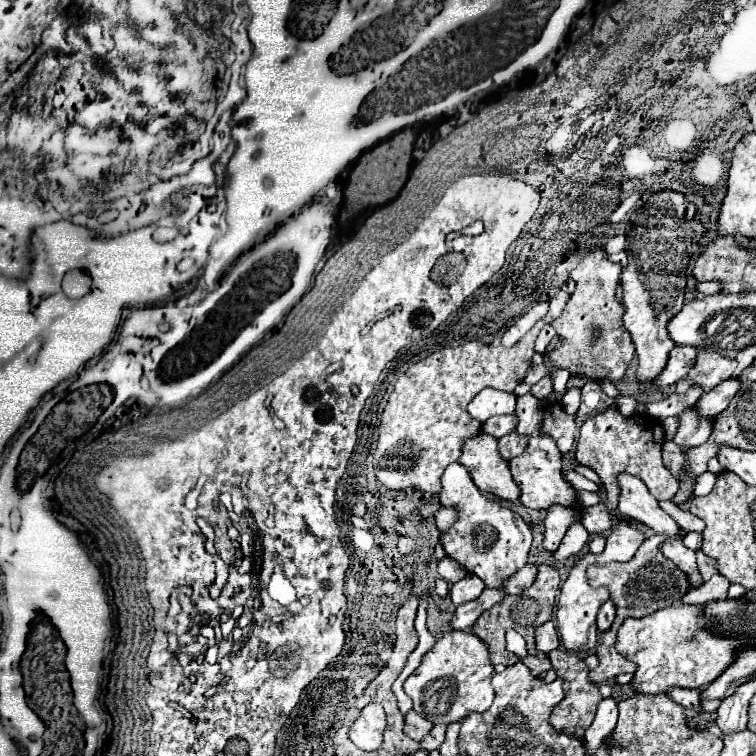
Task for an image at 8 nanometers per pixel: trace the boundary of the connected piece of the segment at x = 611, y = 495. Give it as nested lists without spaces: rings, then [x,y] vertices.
[[[608,408],[604,412],[590,416],[580,426],[580,438],[576,444],[576,462],[590,466],[598,472],[606,488],[606,506],[610,510],[618,506],[618,496],[620,496],[618,476],[622,472],[642,480],[656,500],[672,500],[674,494],[678,492],[678,482],[662,464],[662,444],[664,444],[664,430],[658,420],[646,414],[636,414],[626,418],[620,414],[620,410]]]

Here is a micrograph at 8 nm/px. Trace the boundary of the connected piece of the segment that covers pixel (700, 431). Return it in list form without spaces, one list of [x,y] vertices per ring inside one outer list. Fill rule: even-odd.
[[[696,404],[690,408],[684,408],[678,416],[678,432],[674,436],[674,442],[688,448],[698,446],[708,440],[708,436],[714,430],[714,418],[702,418],[696,410]]]

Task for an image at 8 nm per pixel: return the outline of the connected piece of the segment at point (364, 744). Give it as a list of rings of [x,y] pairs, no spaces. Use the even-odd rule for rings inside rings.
[[[368,704],[354,726],[350,728],[350,740],[362,750],[378,750],[382,744],[382,732],[386,728],[386,714],[380,704]]]

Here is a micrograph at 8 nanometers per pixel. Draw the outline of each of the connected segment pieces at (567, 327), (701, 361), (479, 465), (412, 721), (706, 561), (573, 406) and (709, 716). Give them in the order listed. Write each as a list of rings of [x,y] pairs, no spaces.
[[[594,248],[588,256],[570,272],[576,282],[576,290],[570,296],[564,312],[552,322],[562,344],[552,350],[550,358],[572,376],[586,376],[592,380],[618,382],[624,378],[632,358],[634,348],[628,330],[622,324],[624,306],[618,302],[616,288],[620,280],[620,264],[608,260],[602,248]]]
[[[698,350],[696,364],[694,364],[692,370],[688,372],[688,376],[684,376],[684,380],[676,382],[676,392],[678,392],[678,394],[684,394],[684,392],[688,392],[692,386],[700,386],[702,392],[706,394],[706,392],[710,392],[712,388],[716,388],[720,382],[732,378],[736,366],[738,366],[736,360],[722,358],[718,352]]]
[[[480,432],[480,436],[468,440],[460,462],[470,468],[472,480],[480,492],[506,502],[516,502],[520,498],[520,488],[514,484],[509,465],[502,460],[494,436]]]
[[[410,710],[406,714],[406,726],[404,726],[404,732],[412,738],[412,740],[422,740],[430,730],[432,730],[432,722],[426,720],[424,716],[418,716],[414,710]]]
[[[702,550],[696,552],[696,558],[698,558],[698,570],[700,570],[702,578],[704,578],[704,580],[710,580],[710,578],[718,572],[716,560],[712,560],[710,556],[706,556]]]
[[[572,388],[564,394],[562,398],[562,408],[566,408],[568,414],[576,414],[578,412],[578,406],[580,406],[580,388]]]
[[[700,710],[696,716],[692,716],[688,720],[688,728],[692,730],[708,730],[708,724],[716,722],[716,712],[706,712],[706,710]]]

